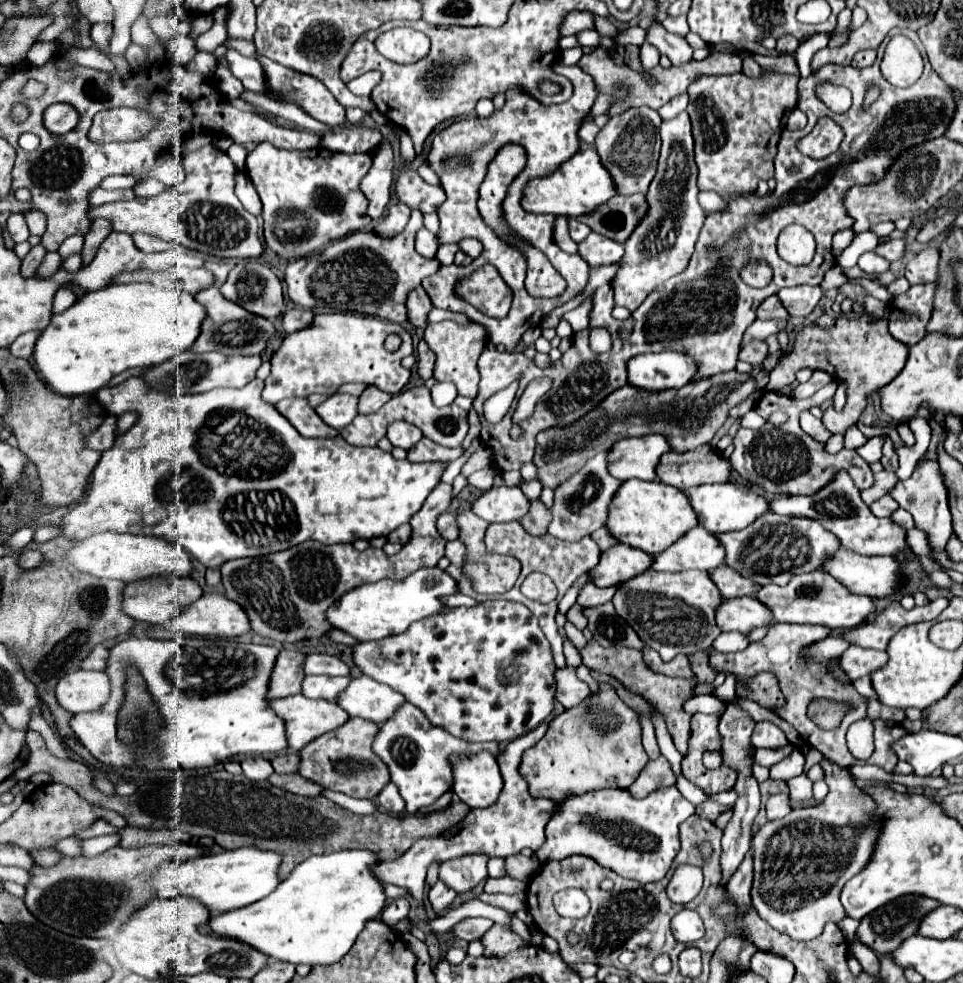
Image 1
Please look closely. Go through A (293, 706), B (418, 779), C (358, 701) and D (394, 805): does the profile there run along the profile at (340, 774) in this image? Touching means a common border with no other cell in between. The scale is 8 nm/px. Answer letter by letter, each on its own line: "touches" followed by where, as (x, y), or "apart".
A: touches (324, 732)
B: touches (379, 756)
C: touches (364, 718)
D: touches (382, 789)

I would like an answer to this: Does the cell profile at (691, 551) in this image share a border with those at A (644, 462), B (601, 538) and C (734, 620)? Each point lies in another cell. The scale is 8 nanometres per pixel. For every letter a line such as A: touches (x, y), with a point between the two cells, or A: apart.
A: apart
B: apart
C: apart

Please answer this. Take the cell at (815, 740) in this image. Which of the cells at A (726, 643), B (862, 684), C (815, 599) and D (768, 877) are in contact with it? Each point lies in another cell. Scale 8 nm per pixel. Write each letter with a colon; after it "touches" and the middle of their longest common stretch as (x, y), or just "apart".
A: touches (730, 652)
B: touches (856, 690)
C: touches (804, 623)
D: touches (836, 762)

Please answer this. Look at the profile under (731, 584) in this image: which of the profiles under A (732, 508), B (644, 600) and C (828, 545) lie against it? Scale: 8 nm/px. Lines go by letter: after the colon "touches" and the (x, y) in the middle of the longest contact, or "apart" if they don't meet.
A: apart
B: touches (714, 584)
C: touches (741, 574)

